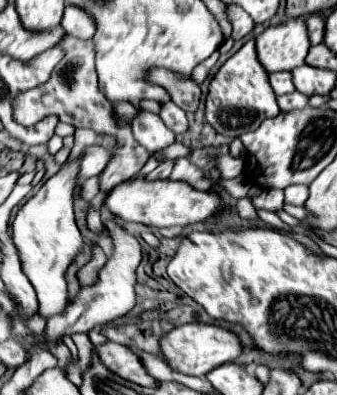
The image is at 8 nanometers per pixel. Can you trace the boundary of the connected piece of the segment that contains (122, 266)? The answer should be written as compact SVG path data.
M112 219L106 221L106 227L112 235L114 241L114 249L112 249L112 257L108 259L108 263L102 267L102 271L98 273L100 281L94 287L84 287L78 297L74 299L74 303L68 305L68 309L60 315L54 315L48 319L48 339L62 339L62 335L74 335L74 333L88 333L94 327L106 325L110 321L114 321L116 317L126 315L134 303L136 303L136 295L134 295L134 283L136 283L136 267L140 263L140 245L136 241L136 237L128 235L120 225L116 225Z

